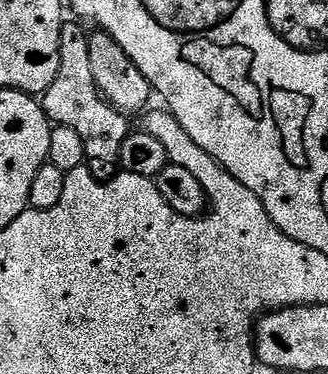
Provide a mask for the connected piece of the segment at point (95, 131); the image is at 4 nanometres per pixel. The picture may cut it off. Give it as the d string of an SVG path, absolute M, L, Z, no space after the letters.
M63 23L60 34L60 70L56 70L56 78L52 86L41 97L42 109L51 125L72 126L80 138L84 138L84 150L87 161L99 160L106 164L118 160L124 142L130 136L132 125L127 117L102 97L102 91L96 86L96 78L92 78L92 62L88 62L88 42L90 37L81 23Z

